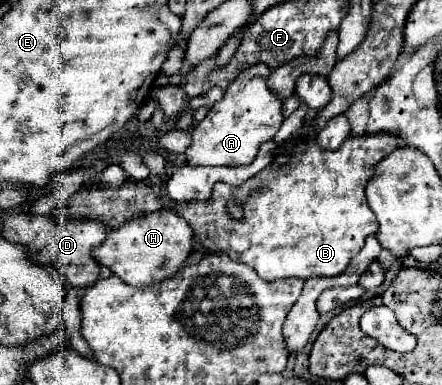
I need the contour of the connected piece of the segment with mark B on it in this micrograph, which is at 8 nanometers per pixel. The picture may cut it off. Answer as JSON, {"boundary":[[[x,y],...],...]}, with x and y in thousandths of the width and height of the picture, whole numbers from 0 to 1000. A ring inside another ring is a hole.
{"boundary":[[[878,345],[814,356],[796,351],[760,392],[733,392],[710,356],[692,356],[665,377],[665,392],[656,403],[624,397],[611,434],[588,444],[561,475],[543,486],[489,475],[480,517],[462,527],[398,527],[394,548],[407,553],[430,579],[439,610],[475,657],[511,657],[529,678],[579,699],[593,725],[606,730],[633,719],[697,725],[701,714],[756,719],[787,694],[792,673],[819,647],[824,621],[851,605],[855,574],[828,527],[824,491],[833,470],[846,460],[851,423],[864,418],[873,403],[882,403],[891,387],[900,387],[900,361],[896,351]],[[516,527],[552,532],[548,574],[516,564],[511,553]]]}

